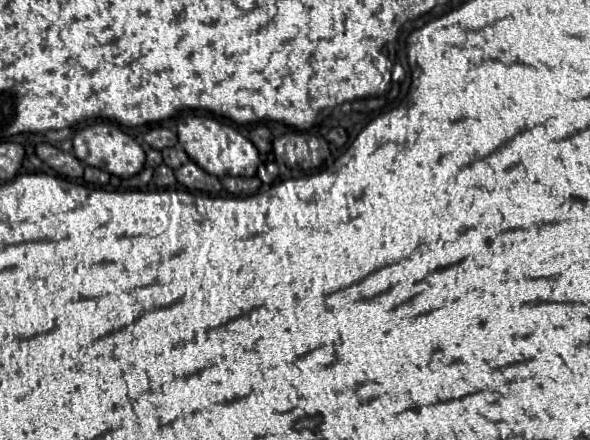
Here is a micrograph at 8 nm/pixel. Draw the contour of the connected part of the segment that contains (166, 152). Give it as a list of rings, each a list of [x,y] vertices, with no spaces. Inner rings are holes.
[[[169,147],[169,149],[163,149],[161,153],[163,153],[163,159],[165,159],[165,165],[171,167],[171,169],[177,169],[177,167],[181,167],[189,161],[181,147]]]

